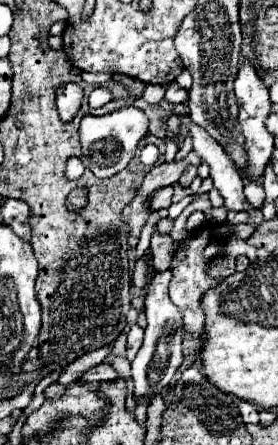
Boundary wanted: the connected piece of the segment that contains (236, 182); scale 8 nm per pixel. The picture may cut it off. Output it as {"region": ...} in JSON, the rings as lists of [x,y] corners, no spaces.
{"region":[[[180,116],[180,126],[188,128],[186,136],[192,138],[192,152],[196,152],[204,162],[208,162],[210,178],[214,180],[214,188],[224,198],[224,206],[228,210],[244,210],[248,214],[256,212],[256,208],[242,194],[242,176],[234,162],[230,162],[226,150],[218,142],[214,142],[214,138],[206,130],[198,128],[188,116]]]}

